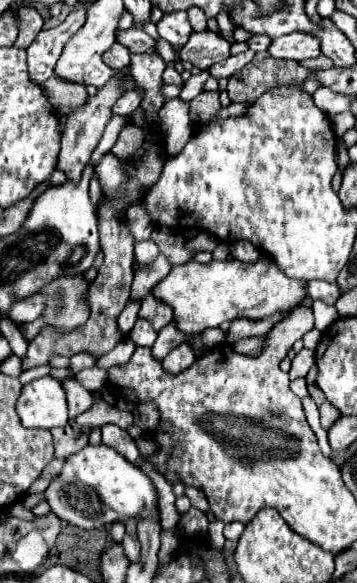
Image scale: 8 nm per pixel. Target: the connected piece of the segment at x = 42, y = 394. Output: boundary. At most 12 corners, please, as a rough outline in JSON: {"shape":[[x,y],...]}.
{"shape":[[43,376],[23,386],[17,414],[25,428],[65,426],[61,382]]}

